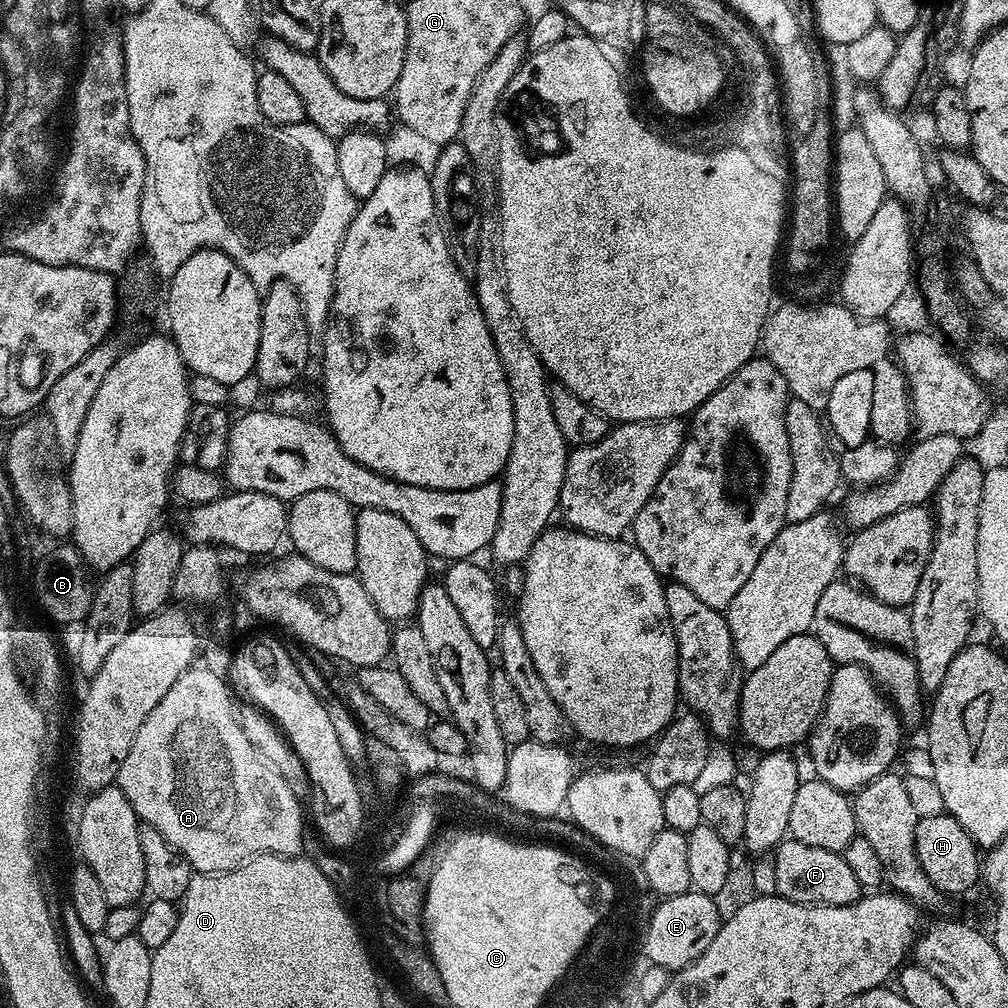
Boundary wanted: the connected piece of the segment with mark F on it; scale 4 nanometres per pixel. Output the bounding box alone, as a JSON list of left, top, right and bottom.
[774,838,862,906]

